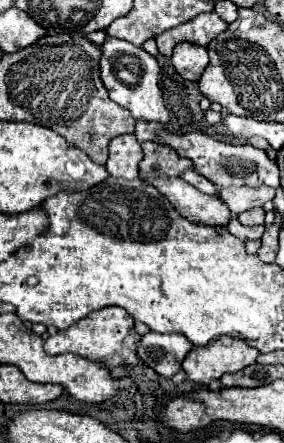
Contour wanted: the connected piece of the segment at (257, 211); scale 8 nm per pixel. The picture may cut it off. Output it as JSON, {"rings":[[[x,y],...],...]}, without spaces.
{"rings":[[[252,208],[252,210],[246,210],[238,216],[238,220],[244,224],[244,226],[258,226],[258,224],[264,224],[264,208]]]}

